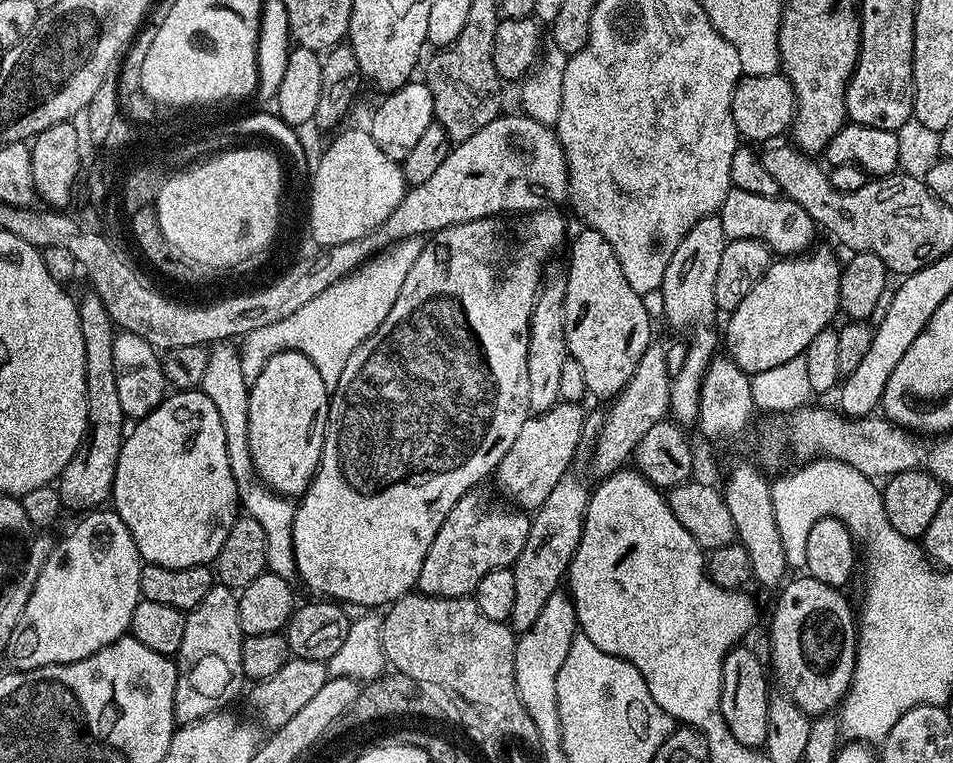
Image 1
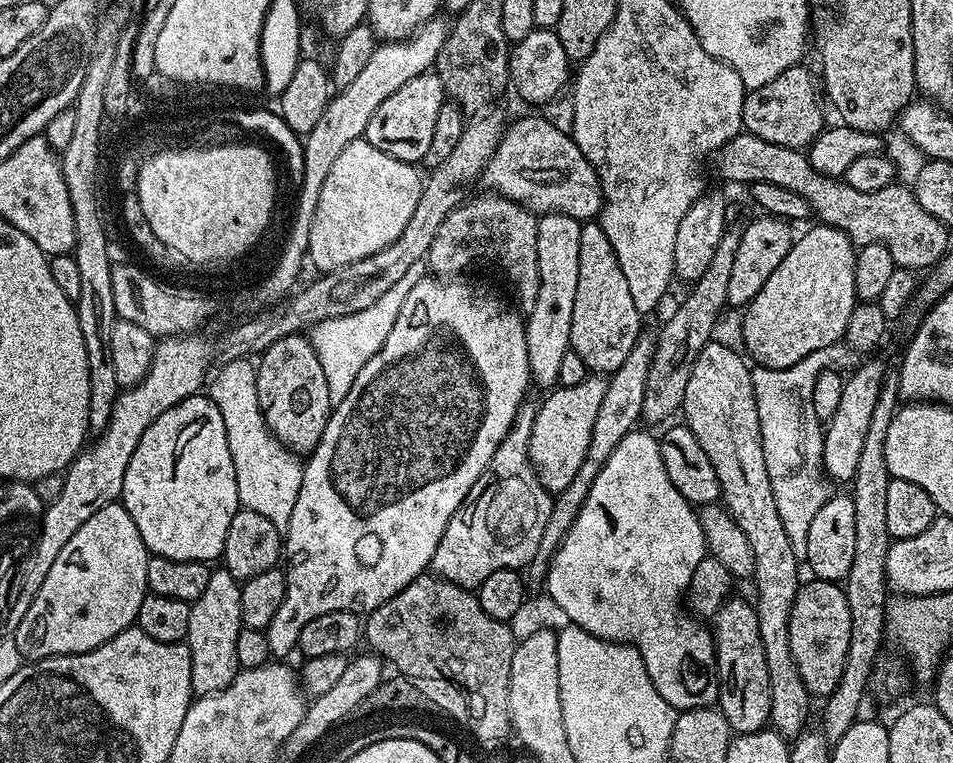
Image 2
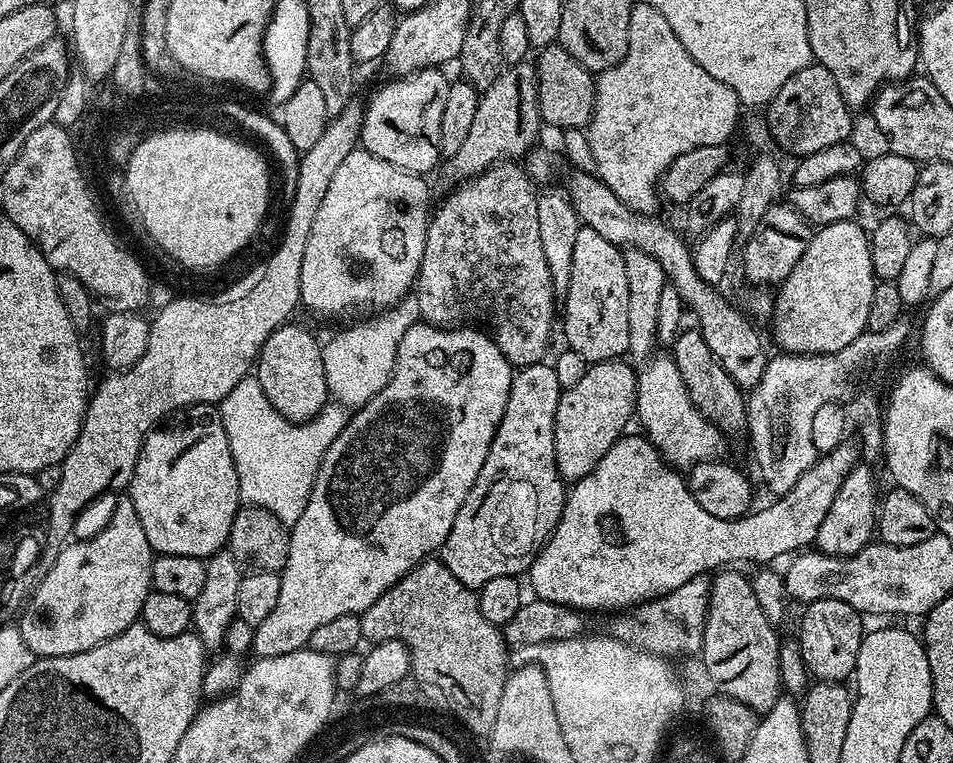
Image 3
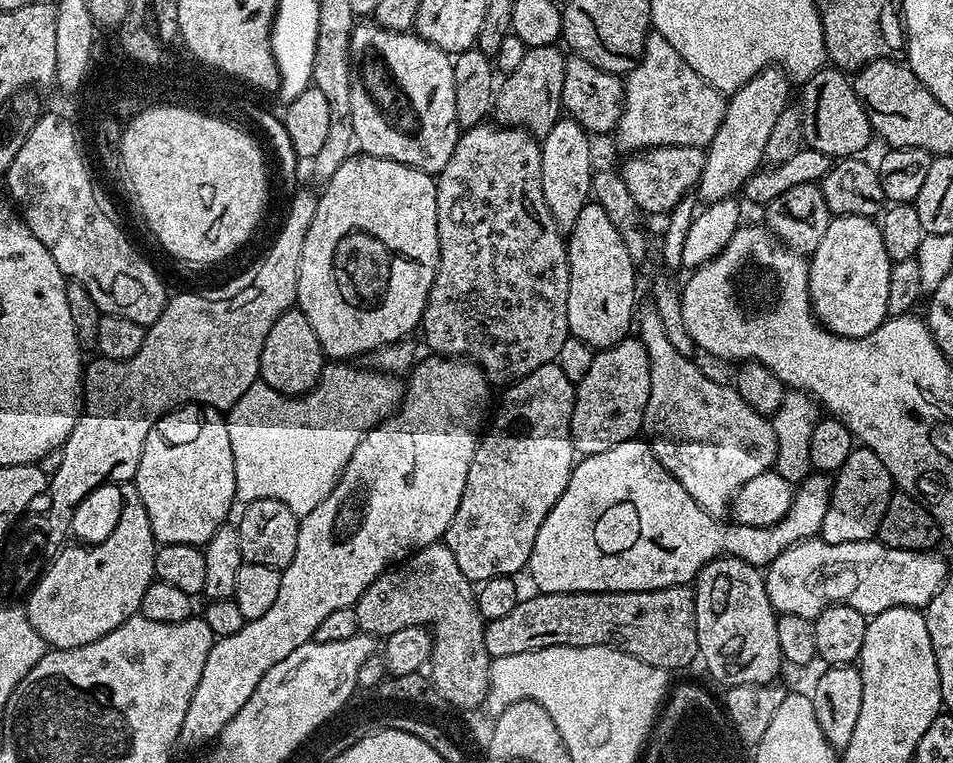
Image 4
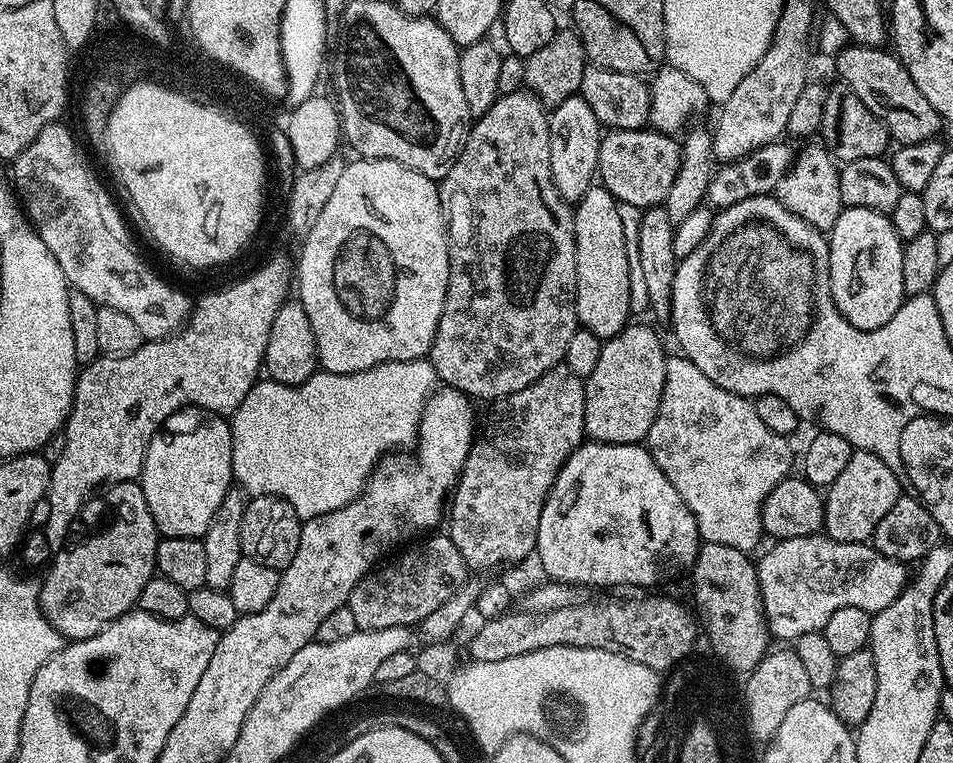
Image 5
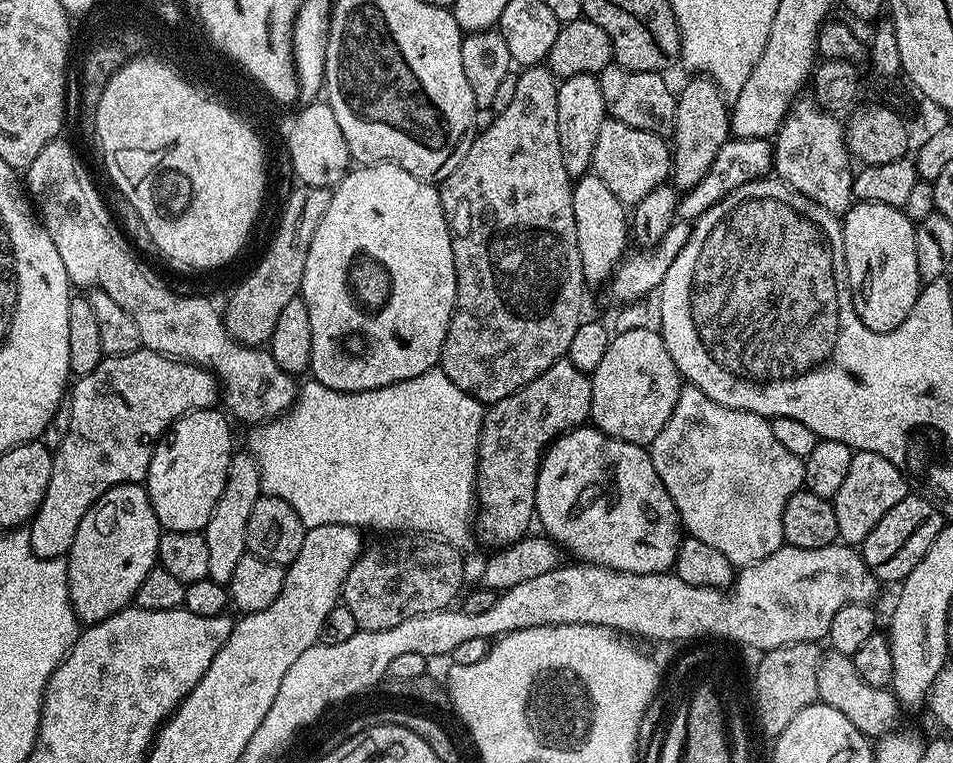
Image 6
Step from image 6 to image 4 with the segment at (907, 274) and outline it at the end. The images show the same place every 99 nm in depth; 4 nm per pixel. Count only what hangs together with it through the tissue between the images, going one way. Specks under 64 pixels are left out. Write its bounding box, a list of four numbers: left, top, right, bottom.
[808,216,894,340]

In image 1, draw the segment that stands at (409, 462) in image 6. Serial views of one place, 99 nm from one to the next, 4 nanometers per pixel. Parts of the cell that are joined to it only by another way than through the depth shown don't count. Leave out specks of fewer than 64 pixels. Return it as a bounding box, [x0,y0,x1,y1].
[202,342,297,582]

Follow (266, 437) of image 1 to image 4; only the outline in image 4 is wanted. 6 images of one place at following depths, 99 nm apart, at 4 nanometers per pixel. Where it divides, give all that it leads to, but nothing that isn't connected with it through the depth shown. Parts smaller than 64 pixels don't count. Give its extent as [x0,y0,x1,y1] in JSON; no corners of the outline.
[260,306,326,396]

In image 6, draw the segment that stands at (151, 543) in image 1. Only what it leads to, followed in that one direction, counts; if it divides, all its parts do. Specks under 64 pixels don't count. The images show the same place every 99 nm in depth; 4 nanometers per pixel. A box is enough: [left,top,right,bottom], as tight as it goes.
[146,407,234,532]

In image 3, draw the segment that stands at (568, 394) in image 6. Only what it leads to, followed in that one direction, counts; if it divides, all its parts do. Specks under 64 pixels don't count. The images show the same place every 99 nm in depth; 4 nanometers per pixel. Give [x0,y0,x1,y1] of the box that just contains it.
[438,362,566,590]

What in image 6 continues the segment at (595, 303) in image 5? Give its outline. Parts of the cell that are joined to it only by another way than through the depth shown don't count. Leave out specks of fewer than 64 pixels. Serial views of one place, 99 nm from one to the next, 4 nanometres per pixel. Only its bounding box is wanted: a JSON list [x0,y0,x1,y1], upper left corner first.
[572,174,630,285]

